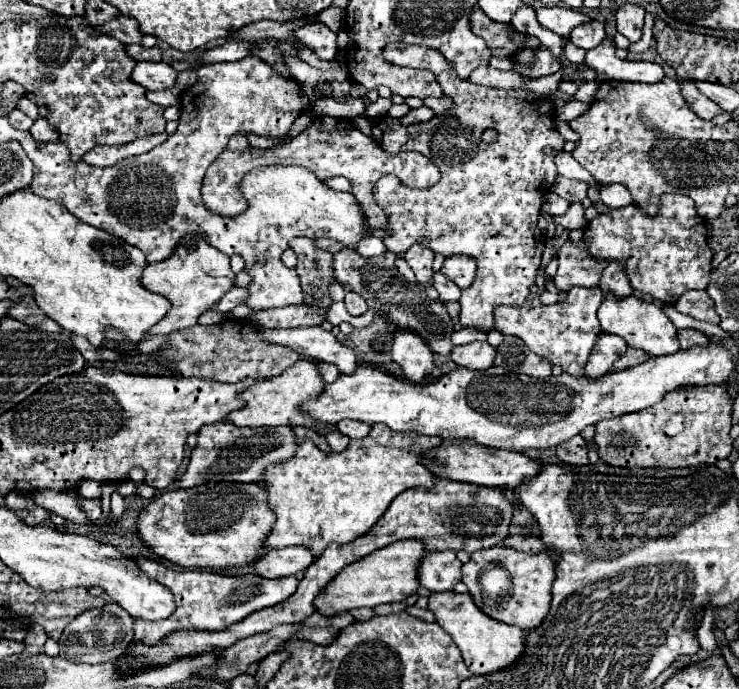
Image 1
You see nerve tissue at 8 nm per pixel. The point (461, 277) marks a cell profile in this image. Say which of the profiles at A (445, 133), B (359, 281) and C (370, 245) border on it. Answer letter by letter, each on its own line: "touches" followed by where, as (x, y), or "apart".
A: touches (476, 265)
B: apart
C: apart

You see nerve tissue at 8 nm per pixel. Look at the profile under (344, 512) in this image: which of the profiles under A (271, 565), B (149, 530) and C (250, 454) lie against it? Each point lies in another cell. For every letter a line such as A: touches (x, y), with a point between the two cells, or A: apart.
A: touches (295, 546)
B: touches (273, 512)
C: touches (282, 462)

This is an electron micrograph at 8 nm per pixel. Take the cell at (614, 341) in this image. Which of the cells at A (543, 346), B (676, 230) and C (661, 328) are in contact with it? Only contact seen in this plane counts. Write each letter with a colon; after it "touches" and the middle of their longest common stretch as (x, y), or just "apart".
A: touches (589, 354)
B: apart
C: touches (618, 335)

